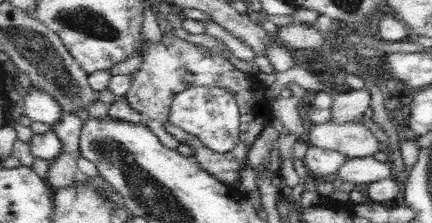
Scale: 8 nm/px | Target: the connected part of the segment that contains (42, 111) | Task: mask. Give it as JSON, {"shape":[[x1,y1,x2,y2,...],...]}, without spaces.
{"shape":[[32,85,24,97,25,107,24,115,32,122,39,121,53,128,62,119,62,108,59,103,46,93,45,90,39,90]]}

